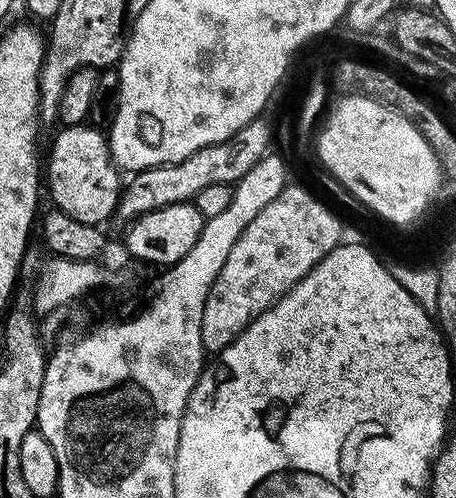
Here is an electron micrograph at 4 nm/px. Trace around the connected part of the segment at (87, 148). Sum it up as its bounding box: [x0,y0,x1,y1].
[43,123,123,226]

